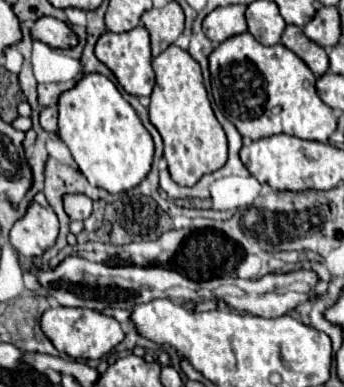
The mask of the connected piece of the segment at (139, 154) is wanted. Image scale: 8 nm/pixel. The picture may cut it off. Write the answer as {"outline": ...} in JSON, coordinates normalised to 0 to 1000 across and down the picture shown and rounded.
{"outline":[[[282,186],[247,191],[206,233],[195,233],[172,248],[172,341],[166,346],[195,372],[235,450],[270,481],[305,486],[311,496],[346,501],[346,496],[363,496],[363,491],[398,481],[439,434],[439,413],[445,413],[439,346],[422,336],[404,300],[392,295],[381,269],[352,248],[340,222],[299,191],[282,191]]]}

